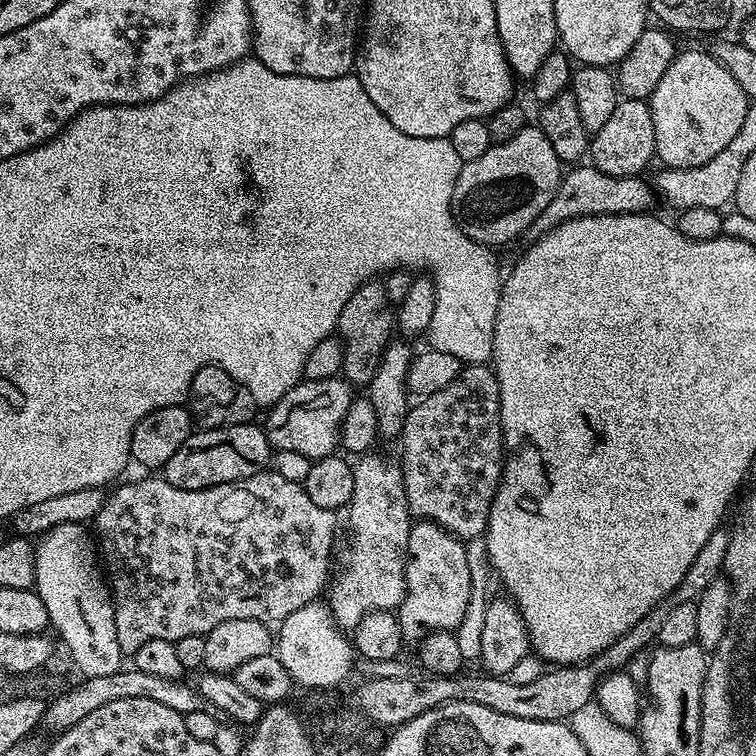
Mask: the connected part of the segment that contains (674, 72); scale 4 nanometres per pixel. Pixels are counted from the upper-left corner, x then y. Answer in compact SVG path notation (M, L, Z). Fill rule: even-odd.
M681 51L648 100L654 118L655 159L661 160L664 168L693 168L710 162L746 122L749 103L742 86L734 82L734 74L716 61L711 51Z

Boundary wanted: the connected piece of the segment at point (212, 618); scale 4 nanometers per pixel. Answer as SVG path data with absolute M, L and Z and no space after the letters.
M271 470L259 472L238 482L210 486L206 490L178 490L162 478L136 480L133 484L122 485L113 496L111 493L105 499L94 521L96 527L94 536L98 541L98 552L102 557L107 581L111 585L118 645L122 652L124 654L136 652L138 646L143 646L145 642L154 642L154 638L175 642L191 636L205 637L210 630L214 630L214 626L222 626L222 622L231 622L234 618L254 618L258 622L272 626L286 619L299 607L315 601L325 591L326 581L329 579L328 555L332 552L332 539L336 536L336 516L337 513L333 509L314 506L303 484L289 482L287 478L282 478L282 474Z

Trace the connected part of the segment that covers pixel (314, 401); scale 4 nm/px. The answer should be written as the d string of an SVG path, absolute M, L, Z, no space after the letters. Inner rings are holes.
M340 376L321 380L301 379L277 404L271 405L266 423L268 441L276 452L295 450L306 458L318 461L333 455L340 444L340 427L354 399L353 385Z

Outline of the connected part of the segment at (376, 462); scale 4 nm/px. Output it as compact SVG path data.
M373 450L361 455L360 465L357 463L353 467L354 494L346 509L348 528L352 531L348 565L341 570L336 581L331 581L326 592L326 605L344 630L355 630L358 622L371 612L399 609L406 590L404 560L408 556L408 539L414 517L408 508L403 467L399 463L387 464L378 452Z

